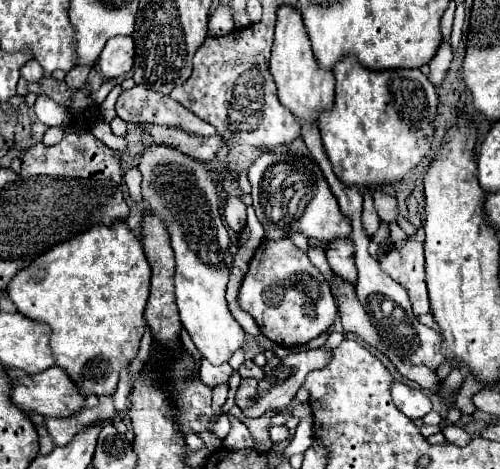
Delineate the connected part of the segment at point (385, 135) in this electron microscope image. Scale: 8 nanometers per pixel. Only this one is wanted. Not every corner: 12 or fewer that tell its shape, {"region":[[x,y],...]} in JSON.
{"region":[[333,67],[319,129],[355,187],[431,153],[437,89],[419,69]]}

